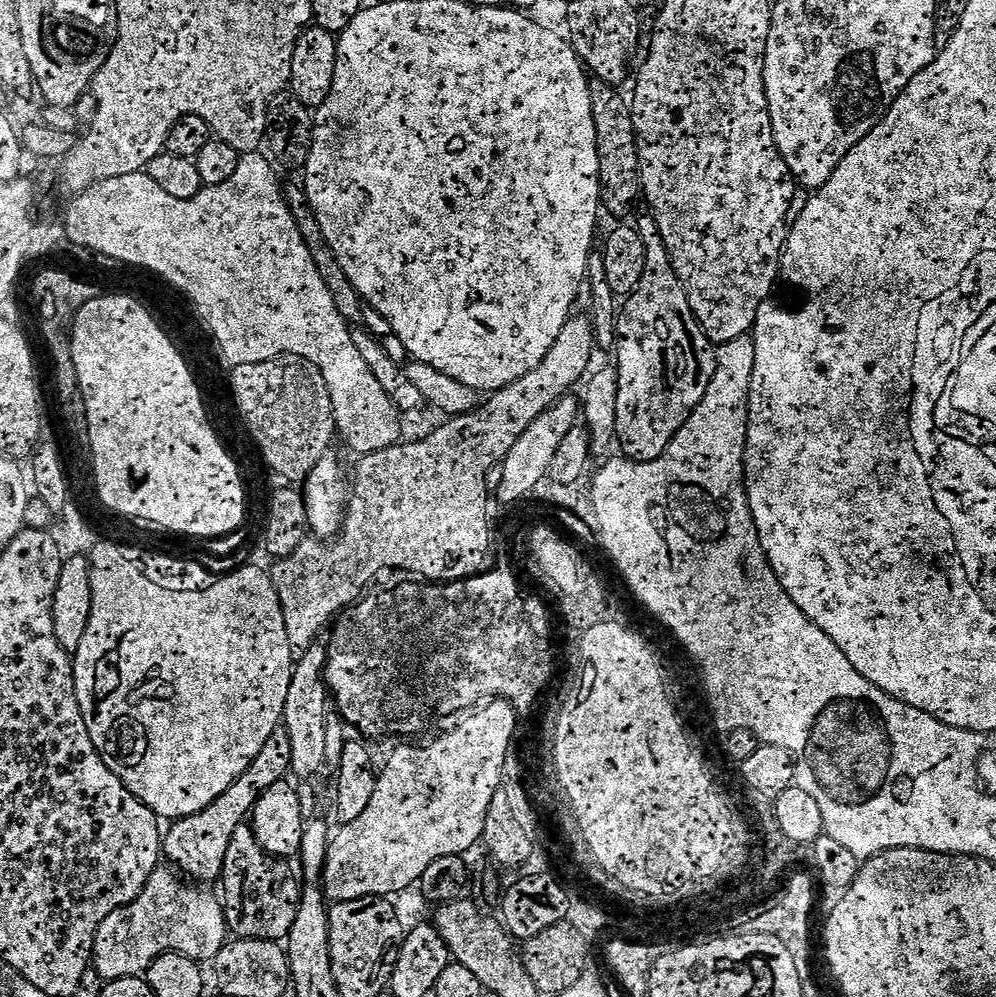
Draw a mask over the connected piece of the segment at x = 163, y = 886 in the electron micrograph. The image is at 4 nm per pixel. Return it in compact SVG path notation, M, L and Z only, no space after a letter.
M164 871L152 873L148 885L122 914L102 922L96 935L94 968L104 978L143 977L149 966L168 952L177 952L197 962L212 962L229 943L228 920L219 898L207 892L204 889L207 887L185 882L179 875L171 876Z

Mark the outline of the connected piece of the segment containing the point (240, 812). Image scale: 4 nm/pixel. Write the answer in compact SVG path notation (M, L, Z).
M277 730L266 742L266 746L262 746L251 767L244 772L242 778L234 782L234 786L230 786L230 790L226 790L226 794L222 794L203 812L175 821L169 827L172 828L169 832L167 829L162 840L163 855L167 859L169 856L181 868L179 871L193 881L208 882L204 880L218 879L224 872L224 863L228 860L228 851L232 848L232 839L235 838L240 823L243 820L245 823L251 817L253 808L266 790L281 783L289 775L291 756L292 743L288 739L288 733Z

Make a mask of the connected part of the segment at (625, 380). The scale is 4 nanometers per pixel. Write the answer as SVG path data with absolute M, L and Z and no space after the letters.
M648 256L648 270L645 272L639 288L627 297L623 315L619 317L620 322L620 349L616 352L615 367L620 374L620 389L618 390L618 418L616 419L616 435L619 443L624 443L625 457L634 460L656 460L670 446L671 440L678 434L680 428L690 418L692 411L702 402L706 390L716 373L716 353L711 340L708 339L708 333L700 325L700 319L692 309L692 304L688 301L688 290L683 282L676 276L676 271L672 268L671 256L664 260L664 256Z

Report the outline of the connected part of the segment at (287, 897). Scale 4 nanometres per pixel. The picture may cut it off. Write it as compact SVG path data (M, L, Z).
M253 846L240 864L244 881L240 888L244 897L240 900L240 932L245 940L283 941L294 926L300 909L302 880L284 858L271 856L260 846Z

